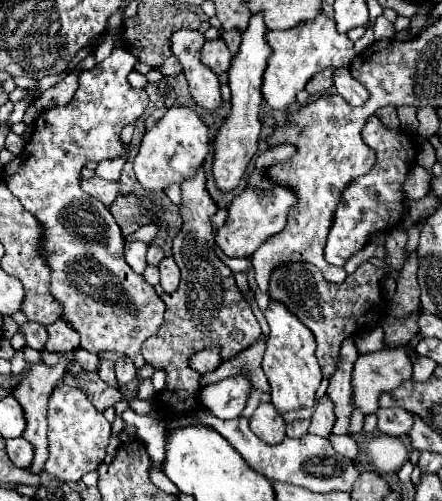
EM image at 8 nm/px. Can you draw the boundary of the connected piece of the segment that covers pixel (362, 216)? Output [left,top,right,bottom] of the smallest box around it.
[325,115,417,267]

